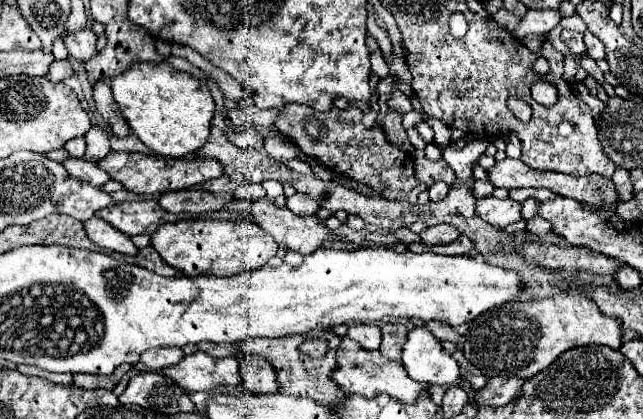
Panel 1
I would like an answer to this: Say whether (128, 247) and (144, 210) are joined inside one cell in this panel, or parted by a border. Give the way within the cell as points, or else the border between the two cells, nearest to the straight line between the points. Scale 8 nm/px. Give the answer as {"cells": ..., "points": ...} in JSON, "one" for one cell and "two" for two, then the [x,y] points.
{"cells":"two","points":[[96,216],[104,219],[107,223],[110,223],[110,226],[115,227],[115,229],[131,238]]}

